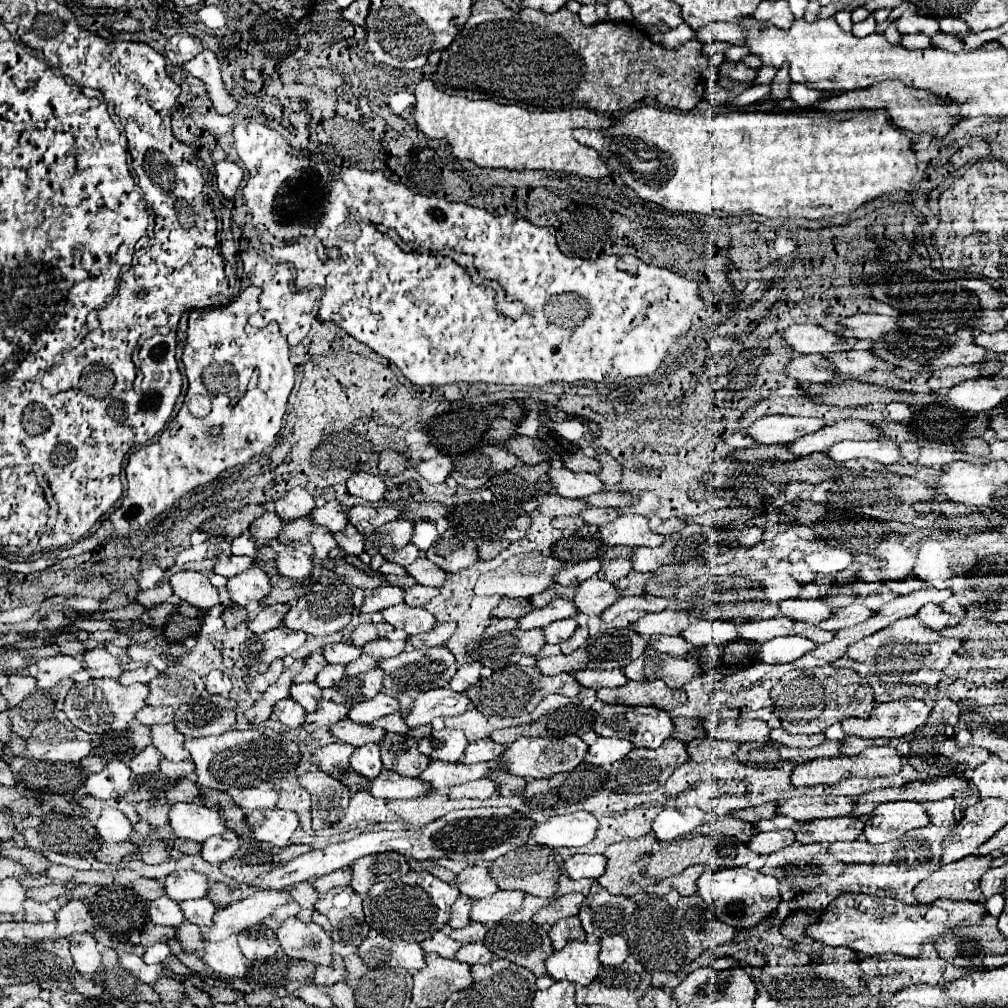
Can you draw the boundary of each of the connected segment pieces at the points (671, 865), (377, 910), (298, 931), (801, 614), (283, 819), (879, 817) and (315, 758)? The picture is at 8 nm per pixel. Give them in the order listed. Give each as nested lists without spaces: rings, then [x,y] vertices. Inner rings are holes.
[[[642,835],[638,839],[624,839],[620,843],[610,845],[604,851],[604,857],[608,859],[608,863],[606,863],[604,875],[598,877],[598,883],[610,895],[630,897],[634,893],[644,891],[644,887],[648,885],[656,885],[666,877],[682,873],[690,865],[702,863],[708,869],[746,867],[746,863],[754,857],[754,853],[738,839],[724,837],[724,835],[698,835],[692,839],[676,839],[672,843],[662,843],[662,841],[656,841],[652,835]],[[730,855],[734,855],[734,859]]]
[[[410,871],[396,881],[374,883],[370,887],[370,891],[362,897],[366,923],[370,925],[370,929],[374,929],[384,937],[402,939],[408,943],[420,943],[432,937],[434,931],[438,931],[448,923],[448,909],[458,899],[458,895],[460,893],[454,885],[448,885],[434,875],[426,871],[422,873]]]
[[[288,917],[276,931],[280,949],[292,957],[310,961],[316,965],[332,963],[332,939],[316,923],[302,923],[296,917]]]
[[[788,599],[780,603],[780,615],[792,619],[792,621],[806,621],[812,625],[818,625],[820,621],[830,617],[830,611],[824,603],[824,599]]]
[[[260,809],[246,815],[246,825],[256,841],[268,841],[276,847],[286,847],[298,827],[298,815],[282,809]]]
[[[896,801],[878,805],[864,823],[862,835],[870,843],[886,843],[904,837],[905,833],[918,827],[926,827],[930,817],[920,803]]]
[[[330,743],[326,747],[314,749],[310,755],[310,763],[314,763],[324,773],[334,773],[336,769],[348,769],[348,757],[352,755],[350,745]]]

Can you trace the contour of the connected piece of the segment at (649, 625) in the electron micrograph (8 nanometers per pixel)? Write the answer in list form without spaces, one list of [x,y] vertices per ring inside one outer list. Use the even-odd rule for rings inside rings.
[[[660,611],[660,613],[646,613],[640,617],[632,629],[646,637],[646,635],[678,635],[690,625],[690,615],[680,611]]]

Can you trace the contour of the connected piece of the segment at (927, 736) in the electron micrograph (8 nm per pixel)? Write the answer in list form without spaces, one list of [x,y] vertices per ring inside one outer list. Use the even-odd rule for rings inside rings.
[[[940,717],[940,723],[932,723],[932,727],[922,725],[918,727],[914,733],[906,735],[900,739],[900,755],[916,769],[916,771],[926,771],[930,777],[946,777],[946,775],[958,775],[966,769],[976,769],[978,765],[982,765],[988,759],[988,751],[980,749],[980,747],[958,747],[958,743],[954,741],[952,733],[946,733],[946,727],[942,725],[944,717]]]

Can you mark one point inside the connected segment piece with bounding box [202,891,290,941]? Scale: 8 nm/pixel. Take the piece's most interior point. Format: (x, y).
(243, 913)

